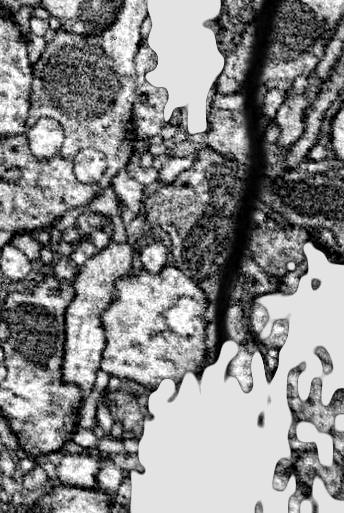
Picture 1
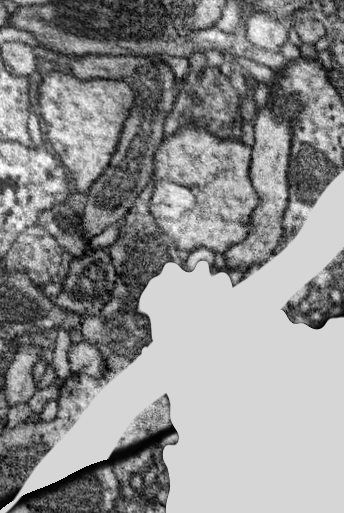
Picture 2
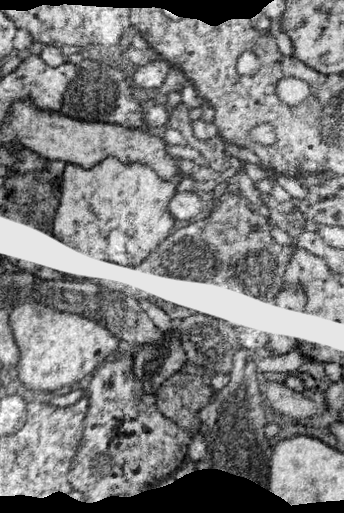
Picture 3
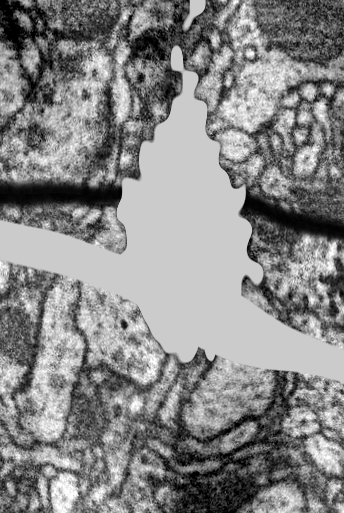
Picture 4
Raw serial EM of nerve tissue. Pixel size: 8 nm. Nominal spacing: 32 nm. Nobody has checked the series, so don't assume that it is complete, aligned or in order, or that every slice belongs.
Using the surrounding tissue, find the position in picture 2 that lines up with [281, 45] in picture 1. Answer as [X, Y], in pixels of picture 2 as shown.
[28, 462]

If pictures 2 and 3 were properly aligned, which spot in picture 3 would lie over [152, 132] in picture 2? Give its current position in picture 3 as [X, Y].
[54, 287]

